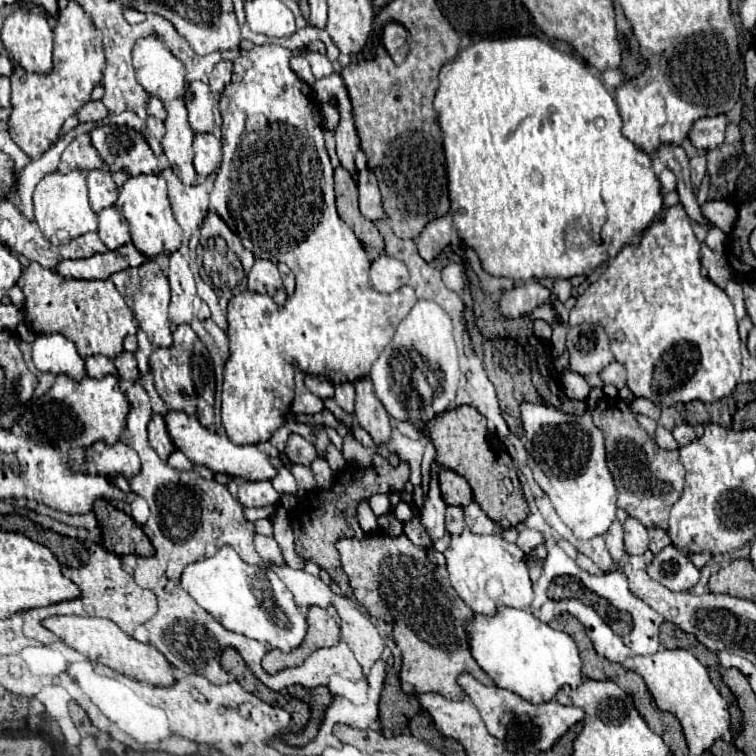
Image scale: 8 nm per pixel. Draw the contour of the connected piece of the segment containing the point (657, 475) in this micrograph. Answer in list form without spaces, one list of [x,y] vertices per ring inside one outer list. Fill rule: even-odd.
[[[601,399],[593,409],[593,423],[601,429],[607,449],[607,465],[619,489],[617,507],[639,519],[645,527],[669,529],[669,511],[679,501],[685,483],[685,469],[679,463],[679,451],[661,453],[657,443],[641,429],[631,407],[621,401]]]

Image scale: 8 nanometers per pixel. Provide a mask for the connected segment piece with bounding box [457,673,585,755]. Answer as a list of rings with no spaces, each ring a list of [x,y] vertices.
[[[463,673],[459,675],[457,683],[463,687],[463,691],[469,695],[469,699],[473,701],[473,705],[479,709],[485,725],[487,725],[487,731],[497,737],[509,751],[513,753],[519,753],[519,755],[527,755],[527,753],[541,753],[541,751],[547,751],[553,747],[553,743],[567,733],[567,729],[571,725],[575,725],[577,721],[583,719],[583,709],[579,707],[565,707],[565,705],[559,705],[557,701],[549,701],[549,703],[539,703],[539,705],[533,705],[529,701],[525,701],[523,697],[511,693],[511,691],[505,691],[505,689],[499,689],[495,685],[491,687],[485,687],[481,685],[477,679],[473,679],[469,673]]]

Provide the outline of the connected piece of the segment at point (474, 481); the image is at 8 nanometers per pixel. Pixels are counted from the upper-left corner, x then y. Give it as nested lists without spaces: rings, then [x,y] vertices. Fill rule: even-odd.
[[[463,405],[439,413],[435,419],[425,423],[425,435],[435,445],[437,463],[467,479],[473,491],[473,499],[499,527],[507,529],[511,525],[525,521],[529,507],[523,497],[523,489],[517,479],[513,459],[507,453],[507,449],[503,449],[497,435],[489,431],[487,419],[475,407]]]

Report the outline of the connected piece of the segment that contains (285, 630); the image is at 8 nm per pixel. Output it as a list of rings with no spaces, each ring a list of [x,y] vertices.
[[[229,545],[221,547],[213,557],[187,565],[181,575],[181,587],[225,629],[261,643],[269,643],[283,653],[299,647],[307,633],[305,615],[299,611],[293,595],[273,573],[273,569],[245,565],[245,561],[241,561]]]

